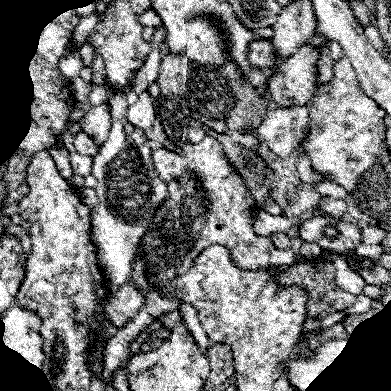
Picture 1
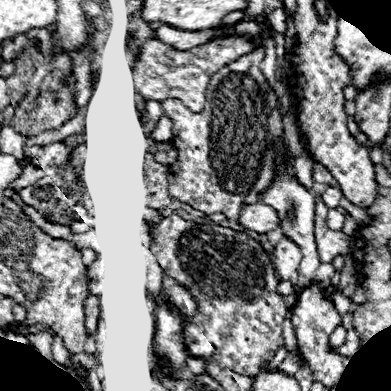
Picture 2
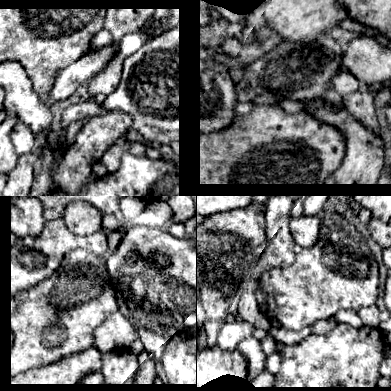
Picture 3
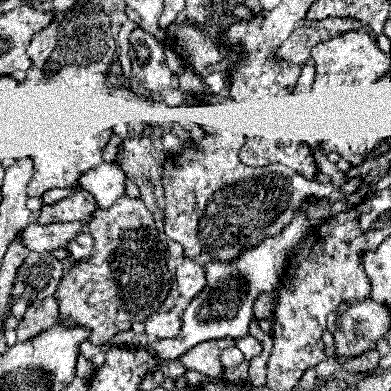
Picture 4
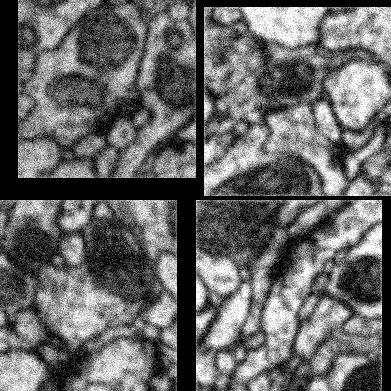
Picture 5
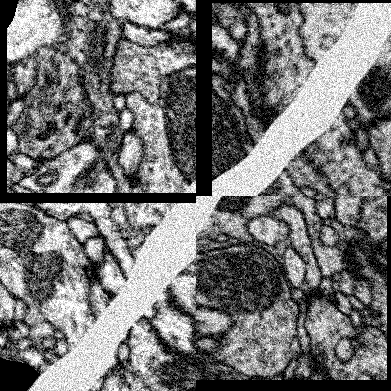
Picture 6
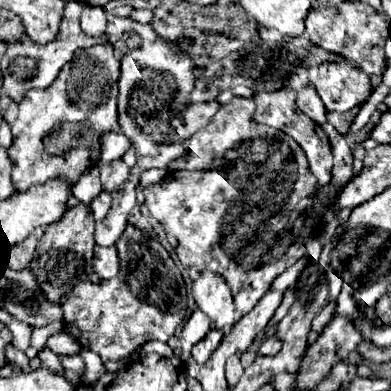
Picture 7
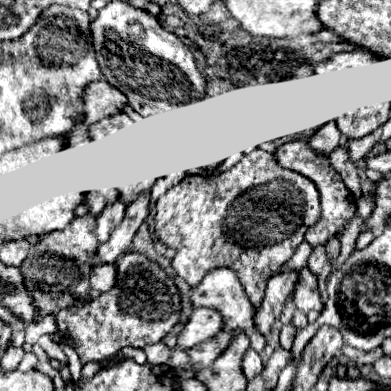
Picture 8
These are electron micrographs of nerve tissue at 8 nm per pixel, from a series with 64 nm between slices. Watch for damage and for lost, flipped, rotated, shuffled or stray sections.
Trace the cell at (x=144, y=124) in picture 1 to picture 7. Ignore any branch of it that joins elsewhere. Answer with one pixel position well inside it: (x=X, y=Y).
(x=196, y=327)

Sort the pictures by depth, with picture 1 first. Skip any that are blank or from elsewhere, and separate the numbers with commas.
1, 4, 2, 6, 5, 7, 8, 3

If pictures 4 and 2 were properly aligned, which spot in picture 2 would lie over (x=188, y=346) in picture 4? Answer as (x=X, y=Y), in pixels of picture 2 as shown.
(x=310, y=248)

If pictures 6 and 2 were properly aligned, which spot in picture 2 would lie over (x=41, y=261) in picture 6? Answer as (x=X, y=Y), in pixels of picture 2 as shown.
(x=39, y=276)

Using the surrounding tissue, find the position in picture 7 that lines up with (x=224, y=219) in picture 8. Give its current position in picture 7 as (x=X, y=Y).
(x=229, y=224)

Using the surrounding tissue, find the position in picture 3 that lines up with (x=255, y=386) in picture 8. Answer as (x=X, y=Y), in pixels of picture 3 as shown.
(x=26, y=158)

